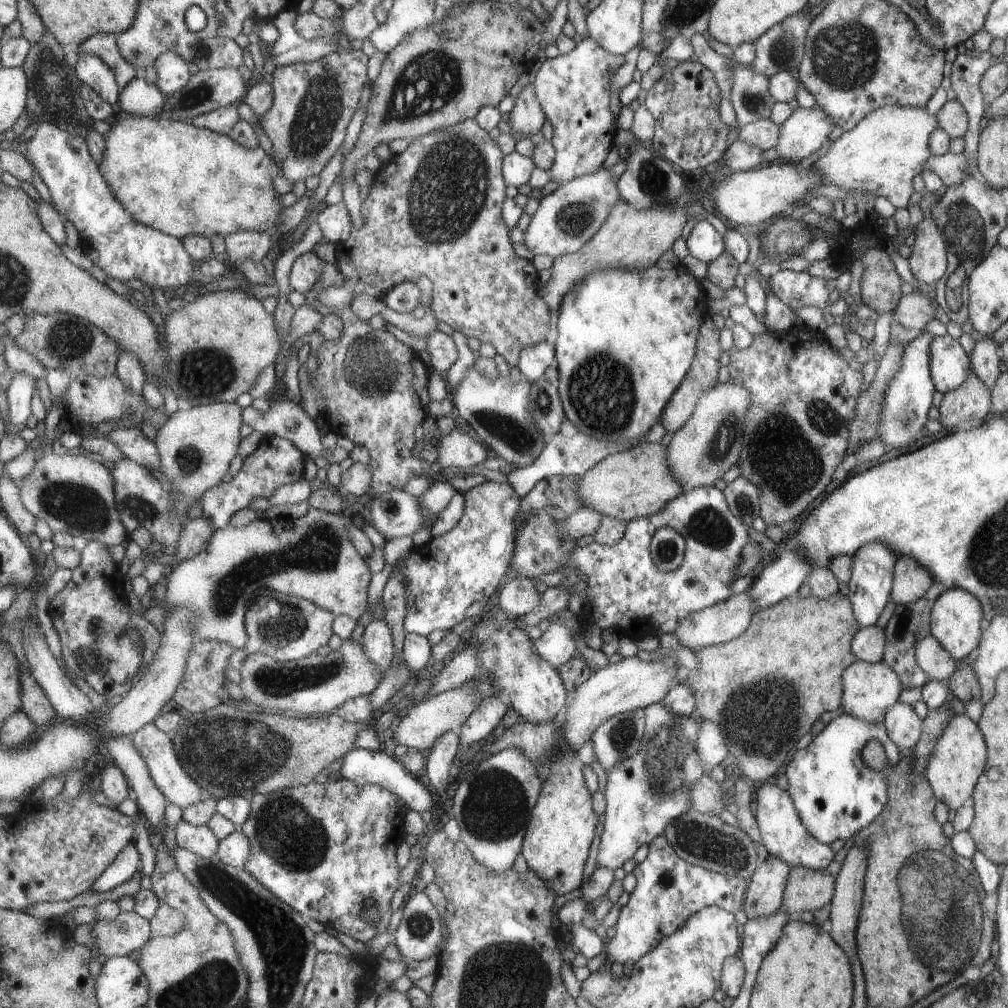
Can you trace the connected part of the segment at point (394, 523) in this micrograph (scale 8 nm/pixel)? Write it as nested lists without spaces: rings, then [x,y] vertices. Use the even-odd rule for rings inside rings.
[[[395,489],[373,500],[372,525],[386,540],[412,536],[424,522],[419,498]]]

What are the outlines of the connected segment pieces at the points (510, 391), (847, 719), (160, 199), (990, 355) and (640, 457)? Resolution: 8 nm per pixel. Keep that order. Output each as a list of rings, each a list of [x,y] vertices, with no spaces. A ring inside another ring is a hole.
[[[471,366],[461,382],[450,391],[454,414],[463,418],[475,430],[491,455],[500,456],[503,462],[511,462],[518,467],[527,466],[535,461],[543,448],[544,436],[526,409],[530,383],[523,377],[519,382],[509,382],[508,376],[502,377],[499,374],[495,378],[488,379]],[[515,434],[517,434],[517,444],[521,446],[515,446]]]
[[[842,713],[836,718],[833,717],[805,748],[797,749],[793,758],[790,758],[786,765],[784,774],[789,785],[787,792],[792,798],[805,830],[819,842],[826,845],[830,845],[837,839],[845,842],[849,836],[855,834],[859,829],[871,824],[888,802],[888,780],[885,774],[865,766],[860,755],[861,748],[869,739],[875,739],[881,743],[890,765],[899,760],[899,750],[889,740],[882,722],[868,723]]]
[[[120,113],[106,134],[105,158],[99,166],[111,190],[139,222],[175,238],[192,235],[213,238],[215,234],[227,238],[238,230],[254,230],[270,233],[277,246],[284,235],[276,231],[283,207],[269,172],[271,158],[263,148],[244,147],[229,135],[198,127],[189,121]]]
[[[993,339],[975,342],[973,349],[968,352],[971,358],[971,370],[975,376],[989,389],[995,384],[999,376],[999,353]]]
[[[638,442],[622,452],[610,451],[597,464],[586,470],[574,481],[574,495],[582,502],[582,508],[590,508],[600,515],[622,521],[632,521],[640,516],[655,514],[668,501],[682,492],[682,486],[673,478],[666,465],[666,447],[661,443]]]

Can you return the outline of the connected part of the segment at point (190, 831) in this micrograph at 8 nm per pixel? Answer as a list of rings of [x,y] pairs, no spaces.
[[[181,818],[176,825],[176,842],[203,858],[213,859],[220,847],[220,838],[207,826],[196,825]]]

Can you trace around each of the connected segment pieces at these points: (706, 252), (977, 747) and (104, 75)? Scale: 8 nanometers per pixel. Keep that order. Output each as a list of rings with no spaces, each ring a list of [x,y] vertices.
[[[707,221],[695,224],[685,240],[688,254],[708,263],[717,258],[724,249],[724,238]]]
[[[965,714],[953,716],[948,721],[948,726],[936,742],[934,752],[928,759],[924,777],[932,787],[932,793],[936,795],[937,802],[943,802],[949,809],[959,809],[961,805],[965,804],[965,800],[971,796],[971,790],[975,788],[980,774],[984,772],[987,746],[977,725]]]
[[[78,52],[78,58],[75,67],[80,80],[95,89],[114,107],[118,107],[122,90],[113,69],[99,55]]]

